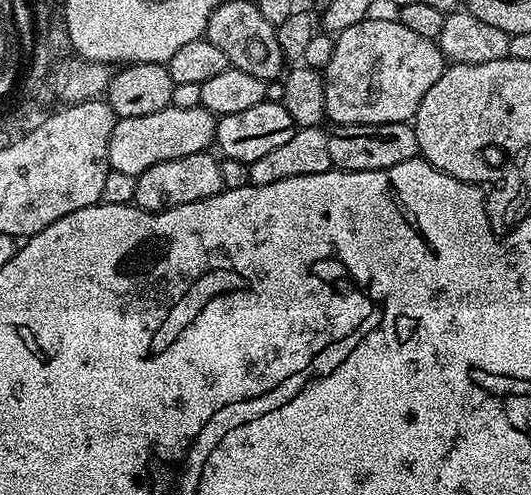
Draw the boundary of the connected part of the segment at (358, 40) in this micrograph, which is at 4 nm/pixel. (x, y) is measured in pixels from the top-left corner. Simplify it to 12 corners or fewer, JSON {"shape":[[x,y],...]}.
{"shape":[[397,18],[335,36],[335,126],[410,121],[444,67]]}

